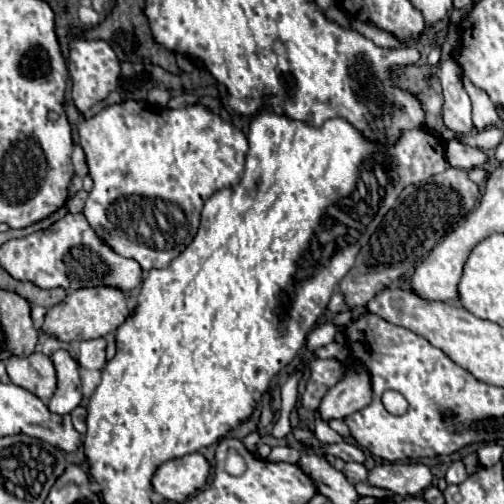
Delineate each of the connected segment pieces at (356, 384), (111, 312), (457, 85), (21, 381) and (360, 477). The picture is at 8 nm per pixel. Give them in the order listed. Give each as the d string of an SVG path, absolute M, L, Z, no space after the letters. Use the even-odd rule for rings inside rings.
M353 373L343 377L333 389L327 391L319 405L319 415L323 421L345 419L347 415L363 409L371 403L371 385L365 373Z
M105 285L87 287L87 289L69 291L65 301L61 301L61 305L51 307L45 317L43 329L65 343L87 341L87 339L105 337L107 333L117 331L117 327L123 325L131 317L131 313L133 313L133 307L129 307L129 297L125 295L125 291L117 287L105 287Z
M445 59L441 63L439 81L443 85L445 95L445 107L443 107L445 125L457 131L459 135L473 131L475 127L471 121L471 101L461 85L461 79L457 77L457 65L453 65L453 59Z
M33 353L29 357L9 357L7 373L11 383L47 401L55 393L55 369L49 357L43 353Z
M345 463L345 477L355 485L365 481L367 477L367 469L363 463Z

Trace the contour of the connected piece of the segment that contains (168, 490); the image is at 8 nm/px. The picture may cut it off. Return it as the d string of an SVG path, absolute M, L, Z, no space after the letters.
M189 453L179 459L163 463L153 479L153 491L167 501L183 503L191 493L205 485L209 475L209 463L201 453Z

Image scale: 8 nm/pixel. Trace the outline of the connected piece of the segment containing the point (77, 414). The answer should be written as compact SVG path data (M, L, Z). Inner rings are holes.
M77 407L71 411L71 421L73 421L73 427L83 435L87 431L85 427L85 419L87 419L87 411L83 407Z

